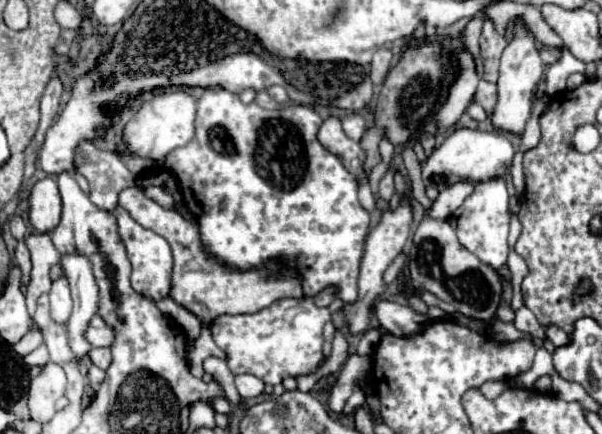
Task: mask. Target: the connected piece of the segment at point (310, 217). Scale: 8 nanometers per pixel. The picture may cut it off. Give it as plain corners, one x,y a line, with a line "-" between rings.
207,88
207,90
203,90
203,96
197,102
195,138
185,148
169,152
169,156
165,158
165,168
175,176
177,184
179,184
179,192
181,192
187,208
197,218
199,230
201,230
201,240
203,240
207,252
213,252
213,256
217,256
217,260
245,270
245,268
263,264
271,258
279,258
301,272
305,296
315,296
323,288
335,284
339,288
337,296
345,304
353,304
357,300
357,276
359,276
359,264
363,258
363,242
369,232
369,212
363,210
357,200
357,178
345,170
345,166
341,164
341,160
337,160
337,156
333,156
331,152
325,152
325,148
321,148
321,144
317,140
317,128
321,126
321,122
323,122
321,116
307,106
291,104
291,106
285,106
279,110
265,110
265,108
259,108
255,102
243,104
237,94
231,94
223,88

